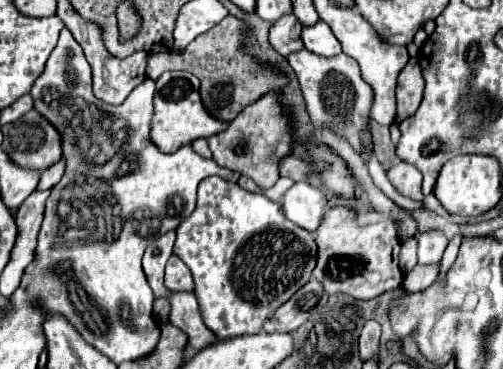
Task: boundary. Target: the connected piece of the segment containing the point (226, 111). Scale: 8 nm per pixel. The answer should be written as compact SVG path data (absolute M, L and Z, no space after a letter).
M227 16L223 18L217 26L211 30L199 34L183 52L159 52L159 54L149 54L147 56L147 76L157 80L165 70L187 70L195 74L201 80L201 100L207 112L223 122L231 122L245 106L257 102L263 94L271 92L273 88L281 88L287 84L283 76L277 76L273 72L259 72L259 66L255 60L245 56L241 52L241 24L233 18Z

